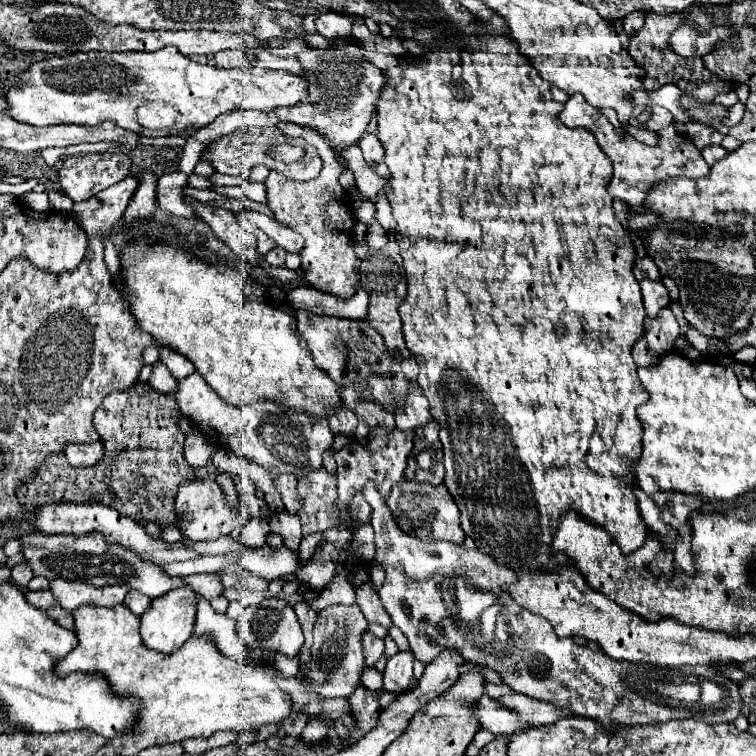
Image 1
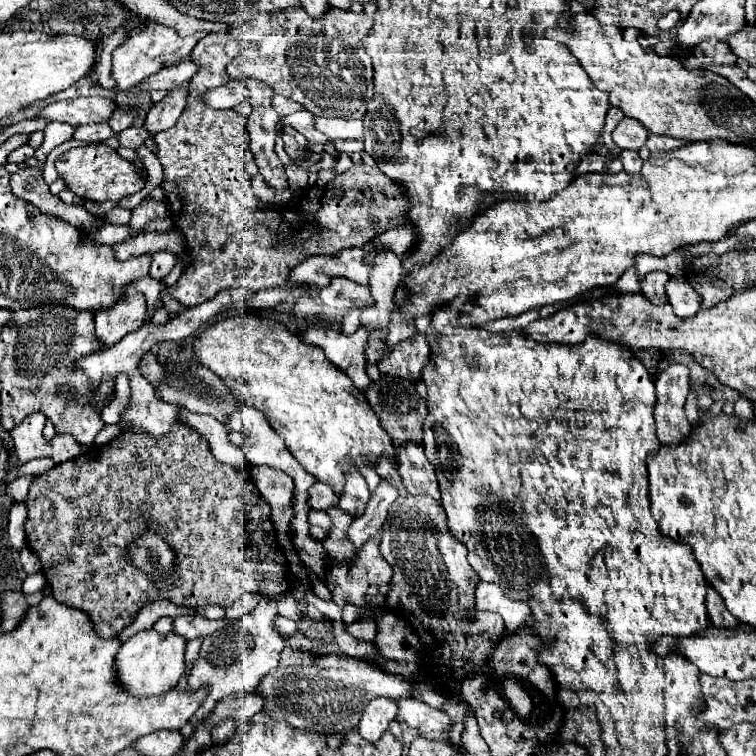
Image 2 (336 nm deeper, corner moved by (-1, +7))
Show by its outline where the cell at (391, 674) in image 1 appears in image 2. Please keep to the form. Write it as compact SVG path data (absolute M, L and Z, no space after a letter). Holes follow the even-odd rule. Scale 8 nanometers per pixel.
M386 697L370 701L370 705L362 713L362 719L360 719L360 725L358 725L358 733L366 741L376 743L382 737L382 733L388 729L390 721L396 717L396 711L398 711L396 703L386 699Z

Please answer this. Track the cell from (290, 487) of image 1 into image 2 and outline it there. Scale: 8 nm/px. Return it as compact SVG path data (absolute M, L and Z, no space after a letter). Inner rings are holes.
M328 539L324 543L324 549L328 551L330 557L334 557L336 561L342 561L342 563L344 563L344 559L348 563L352 557L356 557L356 549L346 539Z

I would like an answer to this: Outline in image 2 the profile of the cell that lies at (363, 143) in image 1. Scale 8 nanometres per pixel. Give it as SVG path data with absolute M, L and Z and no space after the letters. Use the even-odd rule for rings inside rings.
M314 117L314 127L322 131L328 139L362 139L362 121L344 121L344 119L326 119Z

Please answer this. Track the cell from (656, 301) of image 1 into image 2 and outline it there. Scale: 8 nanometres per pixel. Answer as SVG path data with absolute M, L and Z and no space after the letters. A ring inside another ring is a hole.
M672 277L666 283L666 293L668 293L670 305L674 307L674 313L678 317L692 317L694 313L698 313L698 309L702 305L702 295L696 293L692 289L692 285L684 279Z

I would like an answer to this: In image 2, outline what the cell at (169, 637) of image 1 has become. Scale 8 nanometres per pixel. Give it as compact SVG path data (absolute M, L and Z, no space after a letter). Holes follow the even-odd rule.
M154 629L142 631L138 635L134 635L132 639L128 639L118 655L114 657L114 673L116 673L116 683L128 691L134 697L158 697L164 695L168 691L172 691L186 665L184 665L184 651L186 651L186 641L176 635L176 633L168 633L168 635L160 635Z

